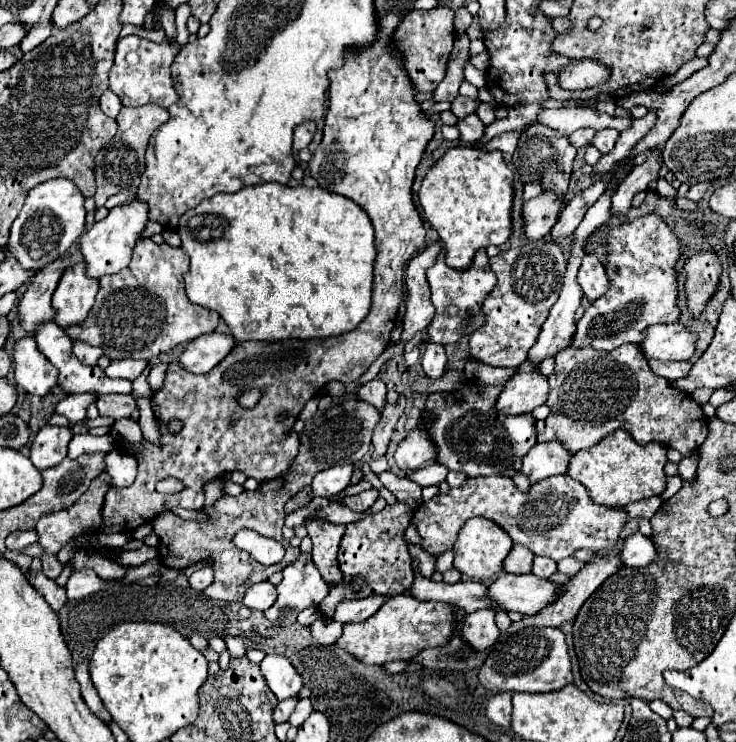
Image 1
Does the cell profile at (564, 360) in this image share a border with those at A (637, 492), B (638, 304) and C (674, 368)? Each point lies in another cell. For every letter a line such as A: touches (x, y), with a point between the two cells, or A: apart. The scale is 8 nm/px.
A: touches (631, 438)
B: touches (604, 350)
C: touches (657, 374)

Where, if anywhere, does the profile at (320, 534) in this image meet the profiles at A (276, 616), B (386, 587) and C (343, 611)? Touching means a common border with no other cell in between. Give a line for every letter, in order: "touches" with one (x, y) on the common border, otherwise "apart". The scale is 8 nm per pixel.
A: touches (319, 572)
B: touches (337, 557)
C: apart

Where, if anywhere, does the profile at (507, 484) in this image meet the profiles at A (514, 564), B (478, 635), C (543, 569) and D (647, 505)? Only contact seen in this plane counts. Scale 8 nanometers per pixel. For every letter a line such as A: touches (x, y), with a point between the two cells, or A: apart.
A: touches (525, 547)
B: apart
C: touches (546, 556)
D: touches (626, 514)

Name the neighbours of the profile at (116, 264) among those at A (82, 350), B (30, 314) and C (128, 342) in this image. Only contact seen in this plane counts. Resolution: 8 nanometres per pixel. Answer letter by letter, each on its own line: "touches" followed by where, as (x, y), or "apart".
A: apart
B: touches (81, 253)
C: touches (122, 268)

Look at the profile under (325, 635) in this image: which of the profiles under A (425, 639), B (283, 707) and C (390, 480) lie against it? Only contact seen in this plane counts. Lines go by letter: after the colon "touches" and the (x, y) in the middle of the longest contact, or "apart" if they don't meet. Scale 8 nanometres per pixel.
A: touches (340, 635)
B: apart
C: apart

